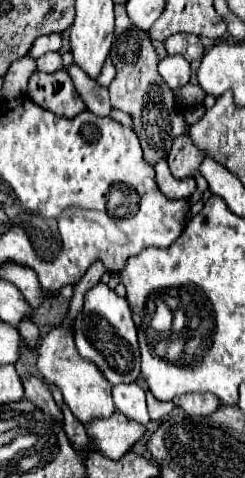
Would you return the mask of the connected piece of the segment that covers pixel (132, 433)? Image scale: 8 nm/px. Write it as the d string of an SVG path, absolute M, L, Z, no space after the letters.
M114 412L110 418L96 418L86 424L88 438L94 438L94 448L108 458L124 456L144 434L144 426L126 418L120 412Z

